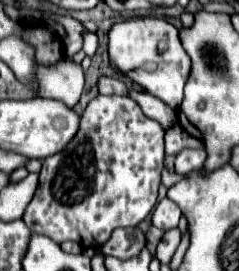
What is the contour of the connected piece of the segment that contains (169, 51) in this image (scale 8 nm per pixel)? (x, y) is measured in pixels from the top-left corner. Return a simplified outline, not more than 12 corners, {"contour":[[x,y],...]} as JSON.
{"contour":[[162,18],[108,38],[110,66],[176,110],[190,58]]}

